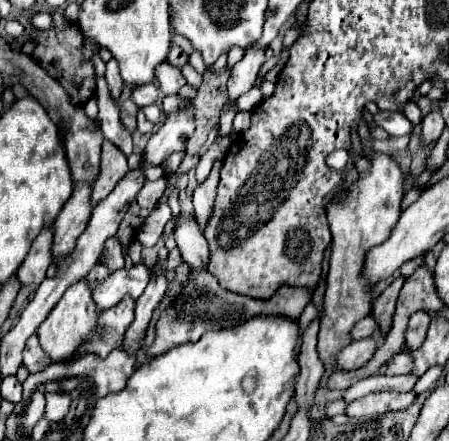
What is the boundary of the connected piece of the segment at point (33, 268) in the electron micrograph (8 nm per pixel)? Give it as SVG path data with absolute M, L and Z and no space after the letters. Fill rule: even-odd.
M52 228L44 230L44 234L40 234L36 242L32 242L32 250L18 268L16 278L22 288L30 288L34 292L42 284L42 280L46 278L46 270L50 266L50 254L48 254L50 246L52 246Z

